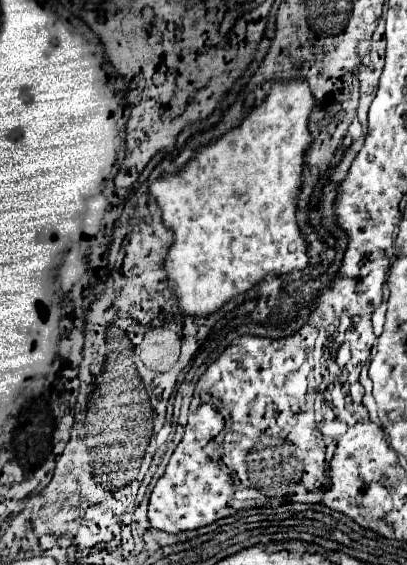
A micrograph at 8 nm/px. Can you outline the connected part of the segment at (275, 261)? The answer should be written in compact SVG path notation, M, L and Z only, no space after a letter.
M277 82L267 100L253 108L239 128L233 128L217 142L201 148L197 156L173 176L163 176L151 186L151 194L163 212L163 222L173 228L173 244L165 270L169 284L179 296L179 310L187 316L207 316L217 312L227 300L247 292L269 274L289 274L309 264L307 244L295 222L295 202L301 184L303 156L311 144L307 118L315 100L307 82Z

